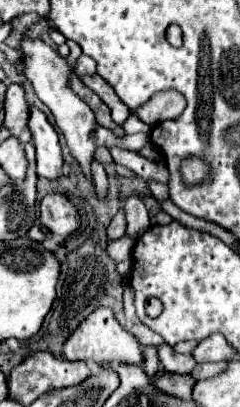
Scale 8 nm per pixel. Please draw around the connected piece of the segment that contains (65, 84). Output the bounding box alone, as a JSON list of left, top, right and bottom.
[19,37,149,181]

